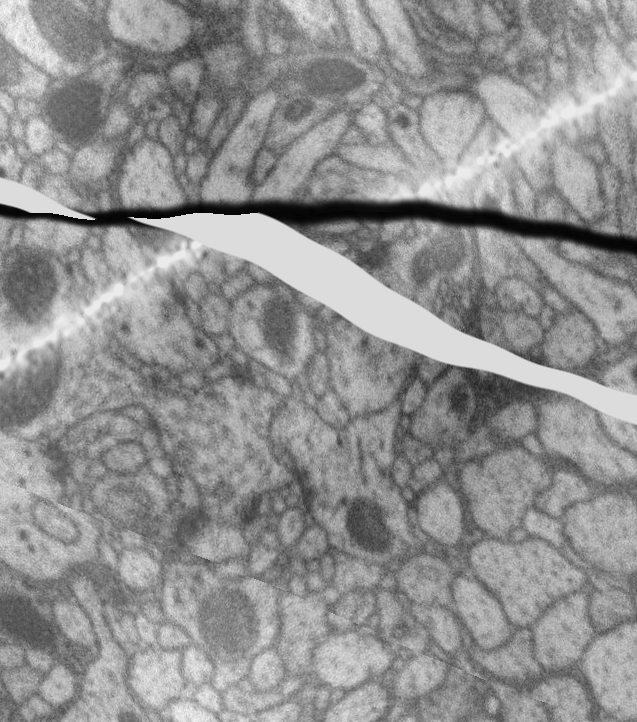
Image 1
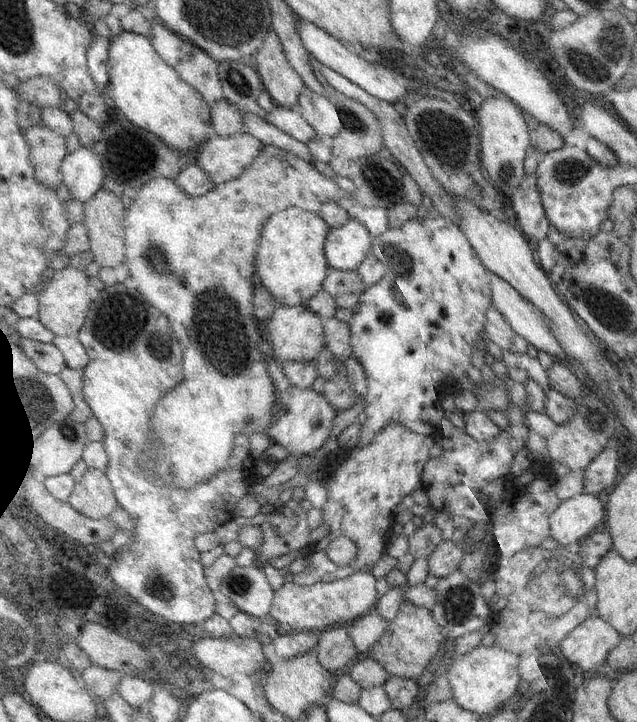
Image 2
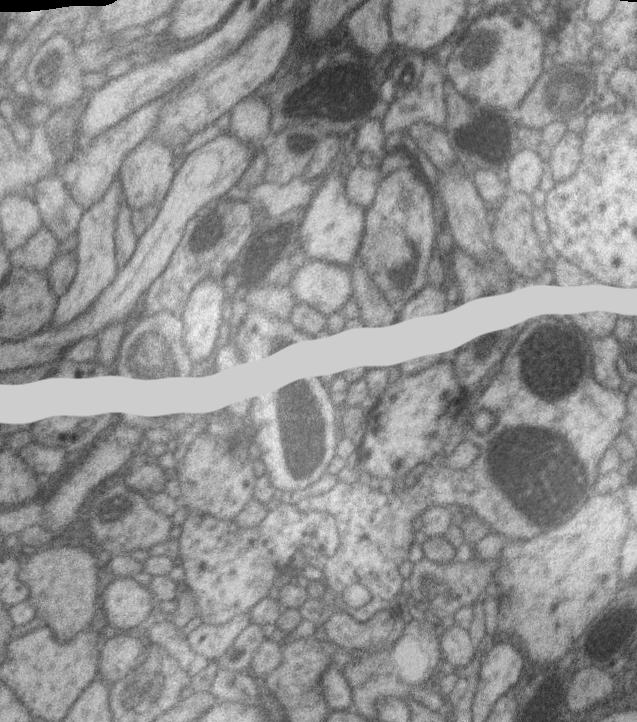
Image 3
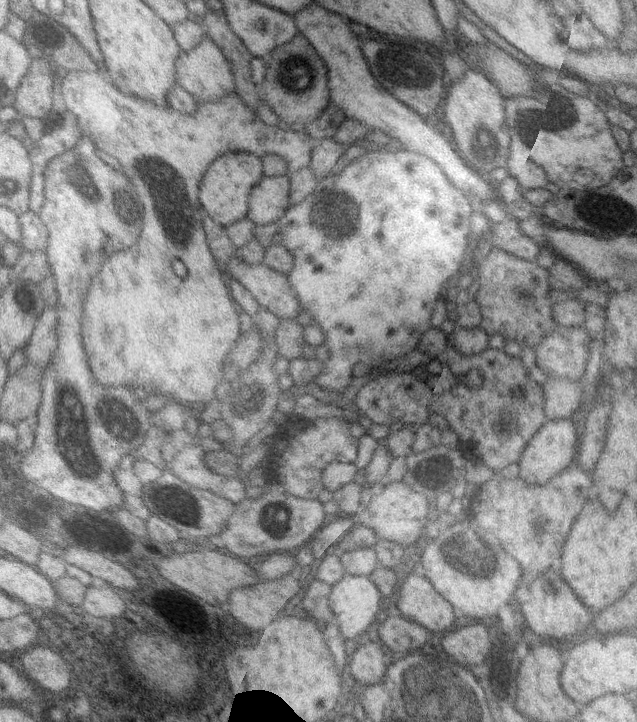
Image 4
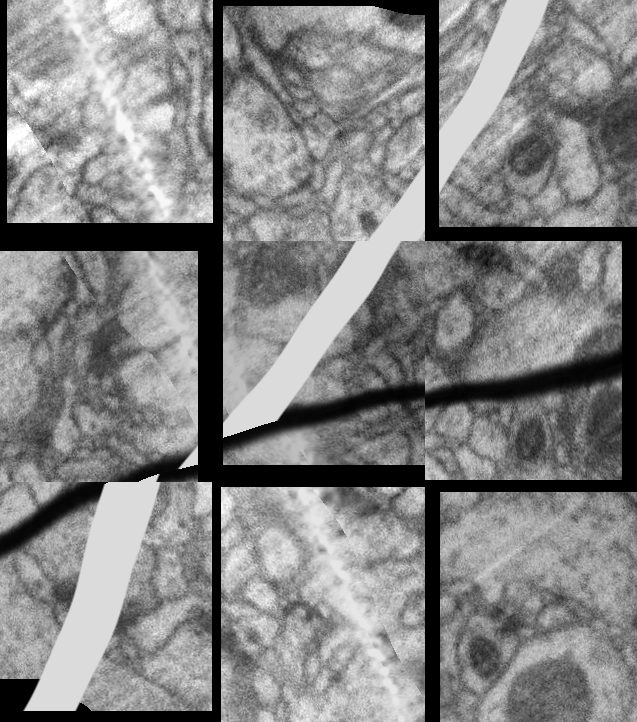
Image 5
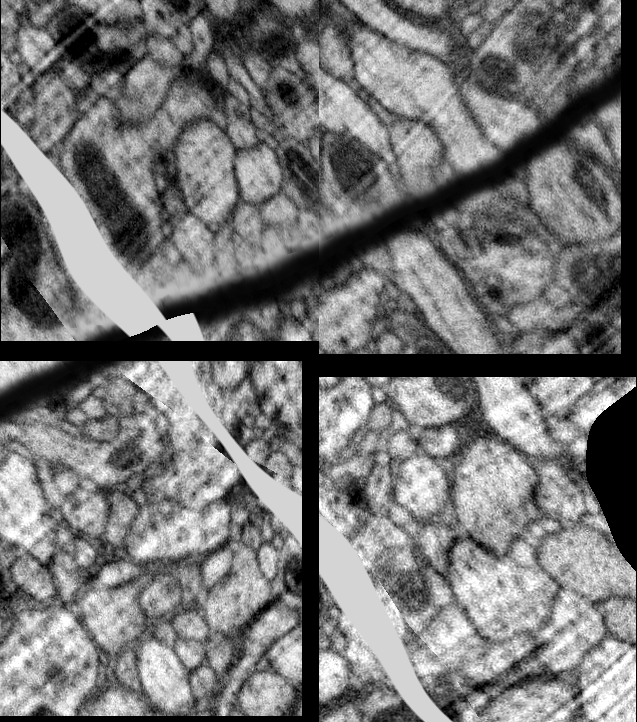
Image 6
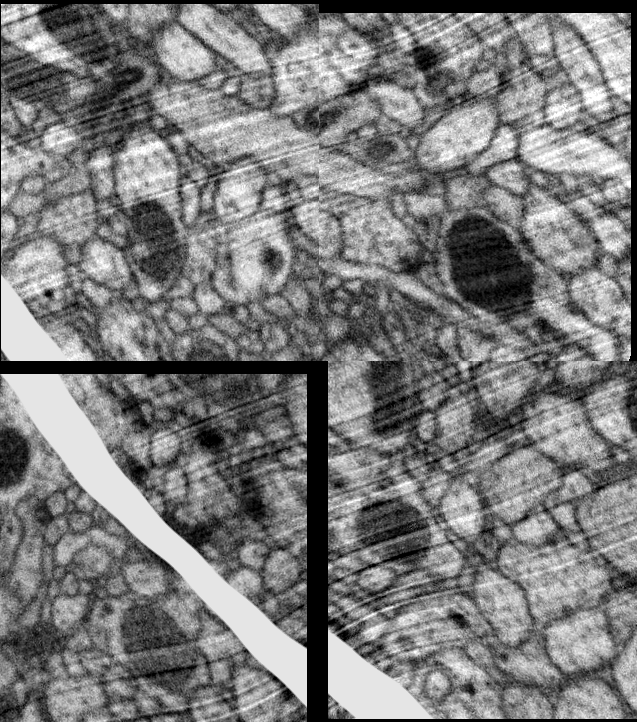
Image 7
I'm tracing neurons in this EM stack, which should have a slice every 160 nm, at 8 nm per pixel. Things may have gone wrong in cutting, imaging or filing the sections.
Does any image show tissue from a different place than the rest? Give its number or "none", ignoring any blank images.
5

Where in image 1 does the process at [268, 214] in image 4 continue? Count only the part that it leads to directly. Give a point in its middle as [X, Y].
[224, 191]

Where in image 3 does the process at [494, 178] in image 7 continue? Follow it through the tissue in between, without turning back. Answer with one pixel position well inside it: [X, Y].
[40, 254]

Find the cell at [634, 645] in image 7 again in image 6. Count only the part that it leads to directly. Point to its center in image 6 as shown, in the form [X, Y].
[624, 690]

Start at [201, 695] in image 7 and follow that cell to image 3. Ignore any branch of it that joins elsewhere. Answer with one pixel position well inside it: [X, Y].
[337, 690]

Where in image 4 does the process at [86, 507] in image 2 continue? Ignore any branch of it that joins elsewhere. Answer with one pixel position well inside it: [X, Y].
[21, 396]

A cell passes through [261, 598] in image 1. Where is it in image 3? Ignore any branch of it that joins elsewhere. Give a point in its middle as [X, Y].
[420, 654]

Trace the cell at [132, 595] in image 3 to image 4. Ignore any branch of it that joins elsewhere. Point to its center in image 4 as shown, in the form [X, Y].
[552, 448]

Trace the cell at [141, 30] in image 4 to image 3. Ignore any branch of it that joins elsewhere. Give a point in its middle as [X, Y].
[491, 68]

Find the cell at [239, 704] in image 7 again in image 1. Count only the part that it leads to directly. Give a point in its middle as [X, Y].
[350, 663]

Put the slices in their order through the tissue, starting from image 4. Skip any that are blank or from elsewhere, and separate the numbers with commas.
4, 2, 6, 3, 1, 7

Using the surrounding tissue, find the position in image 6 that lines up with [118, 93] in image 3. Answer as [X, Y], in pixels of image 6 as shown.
[453, 50]

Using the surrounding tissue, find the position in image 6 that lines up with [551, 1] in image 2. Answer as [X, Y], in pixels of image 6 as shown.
[483, 16]

